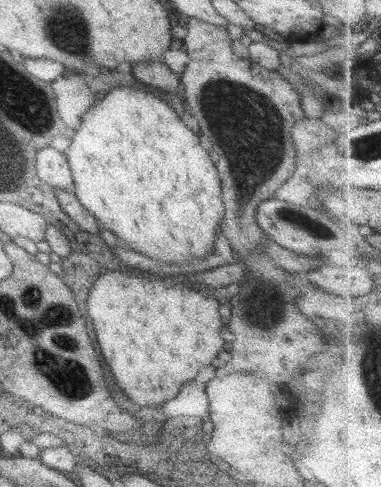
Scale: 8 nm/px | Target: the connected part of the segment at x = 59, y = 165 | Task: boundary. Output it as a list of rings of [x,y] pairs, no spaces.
[[[43,148],[37,152],[35,172],[45,184],[56,190],[65,190],[72,185],[72,176],[67,168],[67,162],[65,162],[65,154],[61,154],[53,148]]]

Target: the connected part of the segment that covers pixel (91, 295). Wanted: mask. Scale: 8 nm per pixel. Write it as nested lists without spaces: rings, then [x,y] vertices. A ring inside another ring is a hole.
[[[129,269],[107,270],[97,277],[88,290],[86,313],[93,322],[103,363],[113,374],[121,392],[137,406],[155,406],[175,398],[179,388],[191,382],[201,368],[209,366],[225,344],[219,336],[224,324],[221,324],[213,298],[205,298],[201,292],[193,292],[181,284],[165,286],[161,280],[131,276]]]

